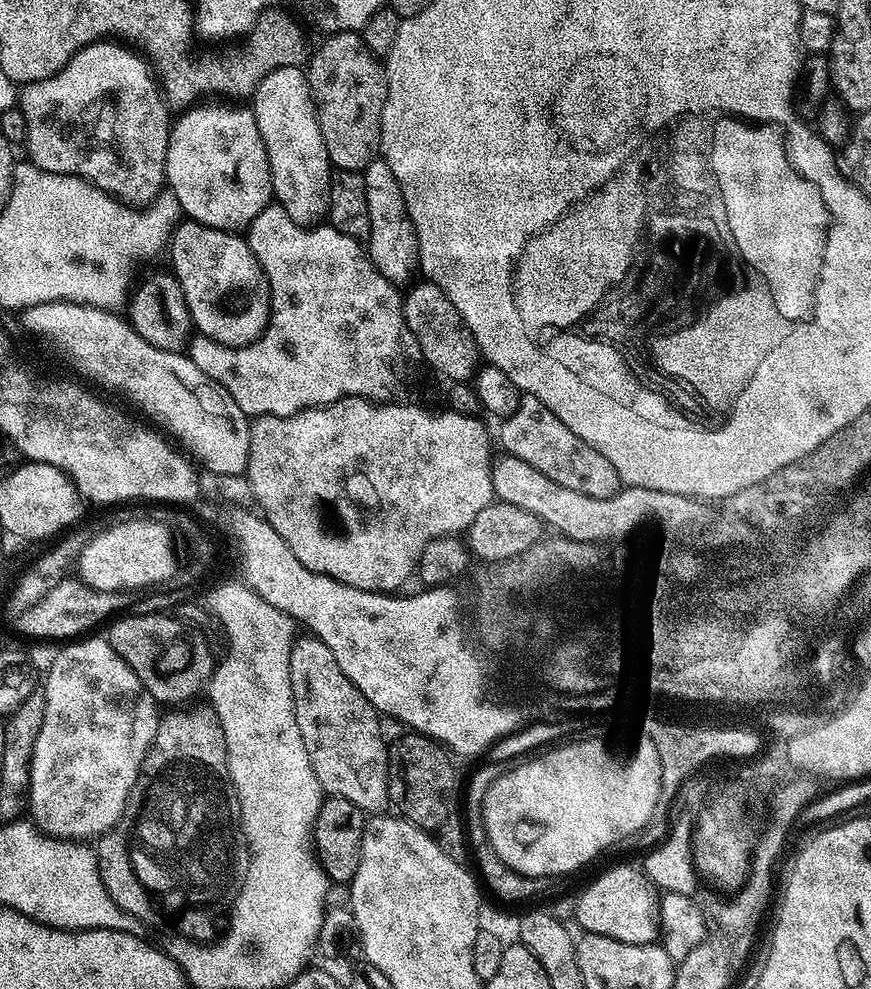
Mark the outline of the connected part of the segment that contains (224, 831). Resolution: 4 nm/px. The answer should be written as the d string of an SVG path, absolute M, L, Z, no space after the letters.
M193 707L172 711L176 710L161 715L156 739L148 748L122 814L111 830L95 841L94 851L110 898L126 914L138 918L145 926L168 927L190 940L208 942L217 935L215 920L231 909L244 883L248 846L242 839L230 799L226 738L220 720Z

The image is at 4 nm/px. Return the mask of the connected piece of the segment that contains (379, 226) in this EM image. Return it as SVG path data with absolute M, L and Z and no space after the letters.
M382 158L369 162L362 175L366 182L366 202L370 206L370 226L372 227L370 238L366 241L368 257L371 258L378 274L382 274L382 278L397 286L407 285L413 279L411 276L417 275L420 251L414 222L402 198L402 186L398 186L398 178L394 178L394 170L390 170L390 166L386 166Z

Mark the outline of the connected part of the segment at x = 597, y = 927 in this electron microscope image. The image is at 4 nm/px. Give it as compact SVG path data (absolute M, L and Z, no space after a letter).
M620 864L617 868L606 869L580 897L575 897L574 920L581 924L584 932L618 938L618 942L651 944L661 935L660 898L661 893L645 872L639 867L631 868L628 864Z

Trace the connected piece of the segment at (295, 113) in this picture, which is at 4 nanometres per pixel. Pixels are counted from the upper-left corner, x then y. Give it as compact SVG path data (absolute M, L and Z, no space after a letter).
M287 64L266 74L260 79L259 86L250 97L250 107L258 122L258 134L262 134L262 142L266 146L275 203L280 204L282 210L286 210L286 214L290 214L295 224L301 224L304 228L319 225L328 214L328 199L334 169L326 154L326 142L322 142L322 130L318 126L307 71L303 67L295 68Z

